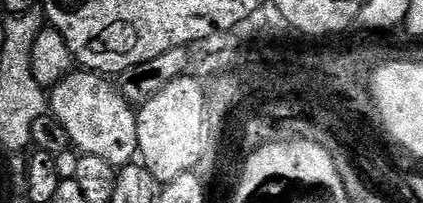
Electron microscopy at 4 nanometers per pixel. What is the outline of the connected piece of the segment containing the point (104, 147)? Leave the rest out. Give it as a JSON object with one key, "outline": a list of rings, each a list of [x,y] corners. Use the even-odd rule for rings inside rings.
{"outline":[[[74,70],[53,85],[47,104],[53,119],[67,130],[70,145],[77,147],[78,153],[104,158],[118,170],[138,159],[137,112],[134,105],[121,96],[112,79],[88,70]]]}

